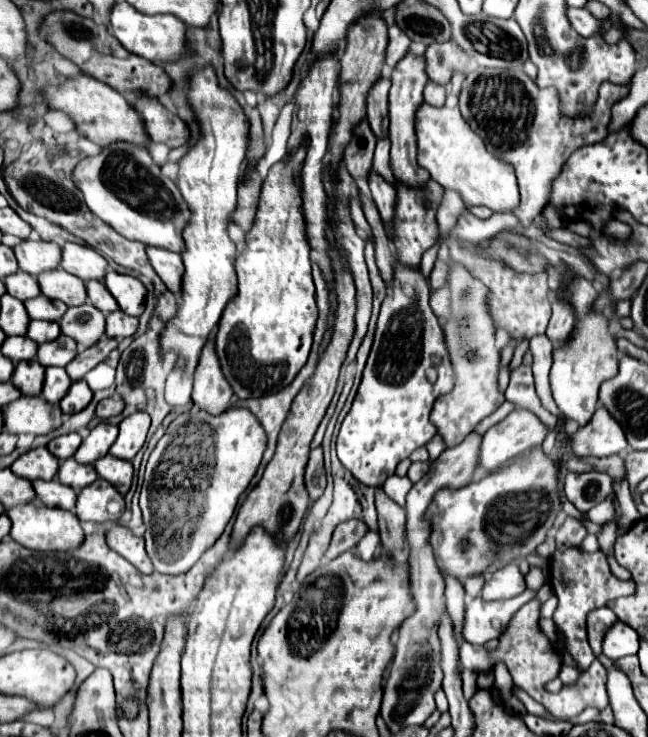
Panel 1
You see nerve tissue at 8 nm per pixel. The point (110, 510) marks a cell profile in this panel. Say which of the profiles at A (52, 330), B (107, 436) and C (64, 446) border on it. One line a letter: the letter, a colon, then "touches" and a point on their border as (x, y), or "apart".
A: apart
B: apart
C: apart

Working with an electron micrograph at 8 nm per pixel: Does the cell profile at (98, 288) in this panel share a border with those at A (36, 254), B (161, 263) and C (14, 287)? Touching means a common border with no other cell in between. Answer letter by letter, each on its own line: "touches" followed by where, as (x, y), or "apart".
A: apart
B: apart
C: apart

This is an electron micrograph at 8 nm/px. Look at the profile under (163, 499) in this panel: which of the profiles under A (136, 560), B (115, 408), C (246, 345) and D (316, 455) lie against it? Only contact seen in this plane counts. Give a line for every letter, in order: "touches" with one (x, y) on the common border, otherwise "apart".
A: touches (146, 552)
B: apart
C: touches (221, 368)
D: apart

